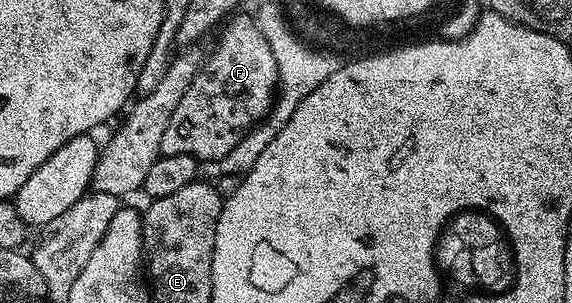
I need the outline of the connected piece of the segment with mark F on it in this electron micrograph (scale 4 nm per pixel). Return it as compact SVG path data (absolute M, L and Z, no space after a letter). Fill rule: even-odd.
M233 16L223 26L224 34L216 50L207 54L200 74L190 83L186 95L182 95L182 103L178 103L174 115L170 115L170 123L166 123L166 135L162 135L161 154L190 155L199 162L217 161L230 155L230 151L242 143L245 135L271 113L280 83L278 63L274 63L274 51L270 51L270 43L266 43L266 35L262 35L257 27L255 16L240 16Z

